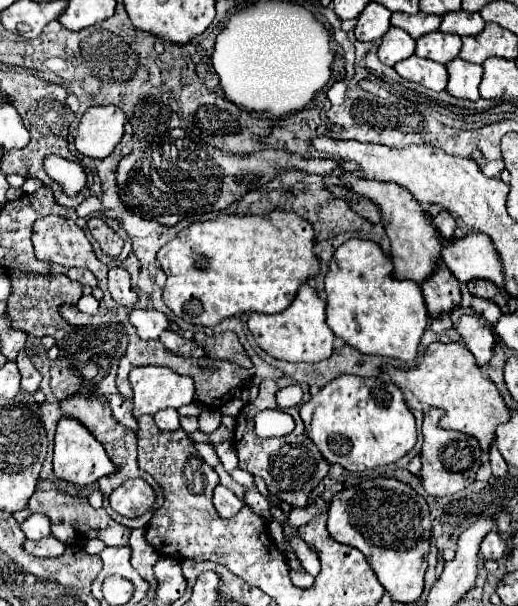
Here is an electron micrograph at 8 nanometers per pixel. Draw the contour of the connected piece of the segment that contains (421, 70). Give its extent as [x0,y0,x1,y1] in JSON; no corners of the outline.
[394,56,448,92]

